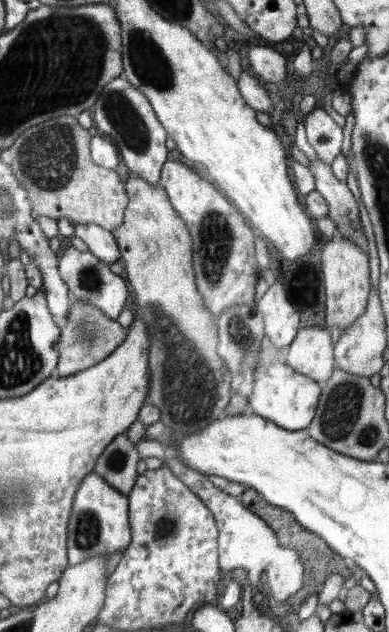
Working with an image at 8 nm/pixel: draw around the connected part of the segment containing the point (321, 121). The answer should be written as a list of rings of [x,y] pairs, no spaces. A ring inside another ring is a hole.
[[[321,107],[308,113],[305,119],[308,142],[317,153],[317,158],[326,164],[332,164],[342,152],[342,127]]]

